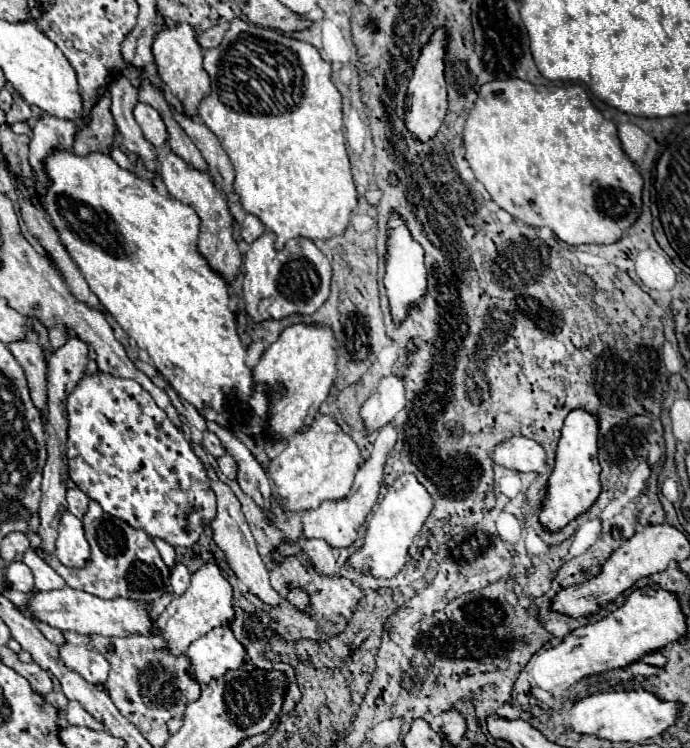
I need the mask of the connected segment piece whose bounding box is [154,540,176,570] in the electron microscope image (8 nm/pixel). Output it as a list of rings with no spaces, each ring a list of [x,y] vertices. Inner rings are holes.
[[[154,540],[154,544],[156,544],[156,548],[158,548],[158,552],[160,552],[160,556],[162,556],[162,560],[166,562],[166,566],[172,570],[174,568],[174,558],[176,558],[176,554],[174,554],[174,548],[172,546],[168,546],[166,542],[162,542],[162,540]]]

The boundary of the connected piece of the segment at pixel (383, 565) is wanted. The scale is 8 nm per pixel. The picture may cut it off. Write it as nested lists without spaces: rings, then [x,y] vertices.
[[[402,474],[392,486],[388,486],[388,492],[384,500],[378,504],[378,510],[374,512],[364,546],[348,560],[348,566],[364,570],[366,574],[372,574],[376,578],[392,578],[396,576],[408,558],[408,548],[414,540],[414,536],[424,526],[426,518],[430,516],[434,508],[434,500],[428,494],[428,490],[416,480],[414,474]]]

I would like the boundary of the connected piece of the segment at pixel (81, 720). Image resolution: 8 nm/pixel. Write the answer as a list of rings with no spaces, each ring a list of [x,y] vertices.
[[[68,702],[66,720],[74,726],[86,726],[86,728],[92,728],[92,730],[102,730],[100,722],[96,718],[92,718],[78,702]]]

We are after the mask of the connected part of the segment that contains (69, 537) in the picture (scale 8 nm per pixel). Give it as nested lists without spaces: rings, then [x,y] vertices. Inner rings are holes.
[[[70,512],[62,514],[54,554],[68,568],[84,568],[90,562],[90,546],[82,522]]]

